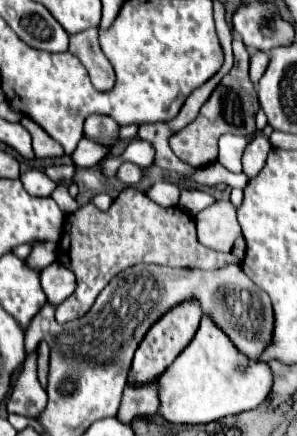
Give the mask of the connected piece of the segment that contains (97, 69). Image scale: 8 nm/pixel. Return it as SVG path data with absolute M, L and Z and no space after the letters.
M98 29L82 31L80 35L70 37L70 53L80 59L86 67L92 85L98 91L108 91L114 85L114 69L106 55L100 51L98 43Z

